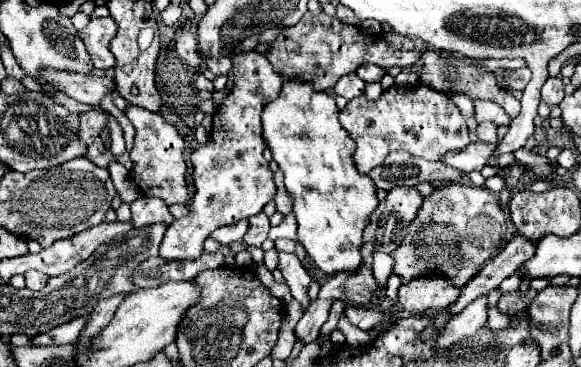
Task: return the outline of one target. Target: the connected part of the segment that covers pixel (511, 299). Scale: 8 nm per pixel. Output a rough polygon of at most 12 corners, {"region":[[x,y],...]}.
{"region":[[503,292],[499,298],[499,310],[507,316],[515,316],[538,294]]}

